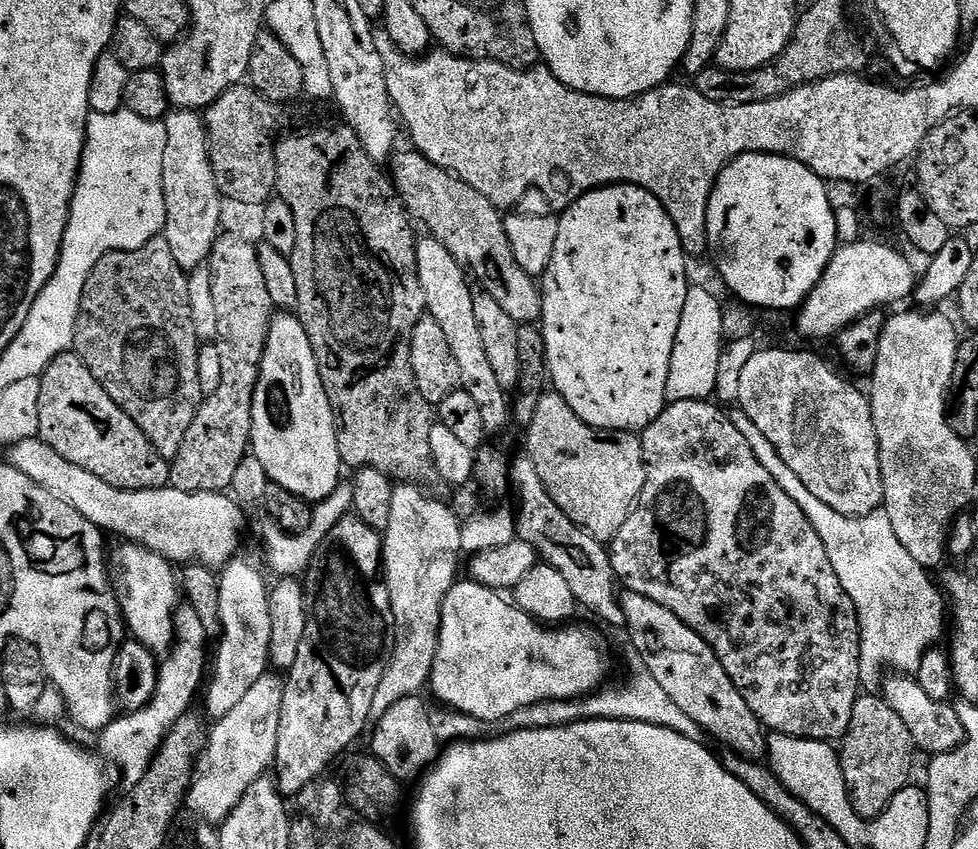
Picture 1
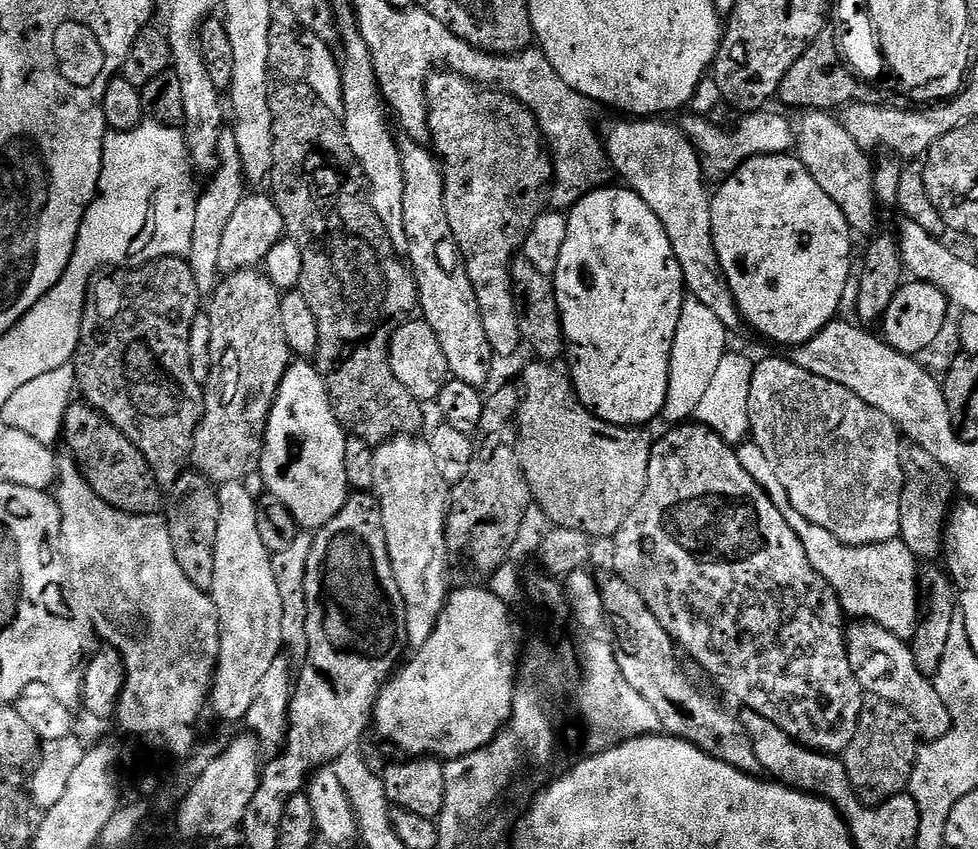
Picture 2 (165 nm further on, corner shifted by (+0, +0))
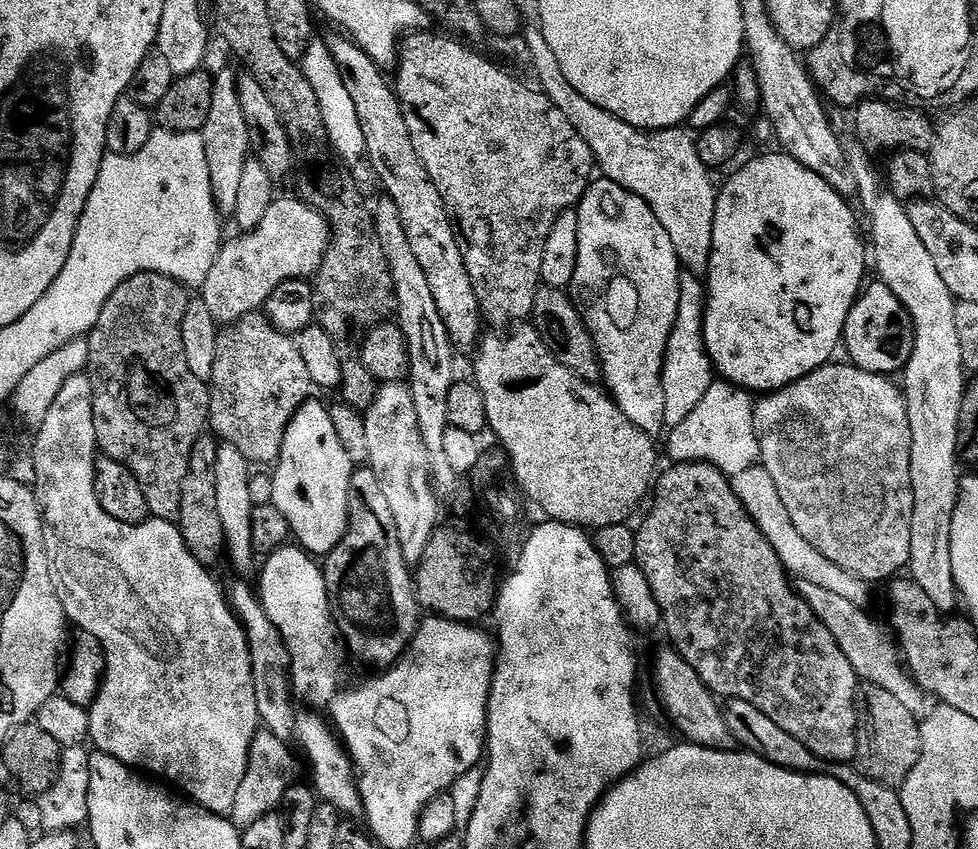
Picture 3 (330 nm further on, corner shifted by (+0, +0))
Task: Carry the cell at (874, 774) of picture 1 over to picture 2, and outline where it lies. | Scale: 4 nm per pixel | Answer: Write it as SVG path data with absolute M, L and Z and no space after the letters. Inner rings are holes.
M865 695L858 718L858 730L842 753L846 774L856 795L865 805L884 804L907 789L916 768L918 733L914 718L902 706L886 702L886 698Z

